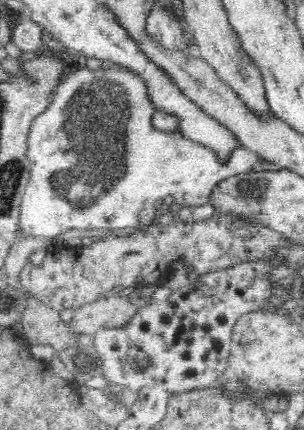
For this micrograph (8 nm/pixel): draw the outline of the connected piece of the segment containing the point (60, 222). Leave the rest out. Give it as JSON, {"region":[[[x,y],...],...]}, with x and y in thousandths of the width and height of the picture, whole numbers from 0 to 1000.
{"region":[[[270,147],[260,160],[217,172],[207,186],[178,200],[178,223],[168,228],[168,237],[135,258],[135,265],[105,274],[92,298],[86,337],[102,409],[86,428],[82,451],[66,474],[53,556],[128,553],[148,567],[181,553],[220,563],[224,556],[240,551],[266,558],[276,551],[293,551],[322,563],[326,556],[355,549],[424,549],[438,526],[464,521],[464,516],[490,516],[510,502],[510,474],[523,465],[563,456],[563,460],[576,460],[576,470],[589,479],[661,479],[661,474],[684,470],[694,442],[727,416],[789,402],[793,395],[813,395],[822,386],[832,386],[839,374],[852,372],[849,358],[832,349],[819,349],[799,333],[780,330],[740,365],[727,365],[707,347],[612,319],[599,309],[559,309],[556,305],[523,300],[503,286],[503,274],[510,274],[520,256],[516,240],[503,235],[503,226],[490,216],[490,193],[477,188],[477,179],[464,170],[451,170],[451,165],[418,151],[382,149],[372,158],[326,156],[319,163],[306,163],[306,153],[283,153]]]}

